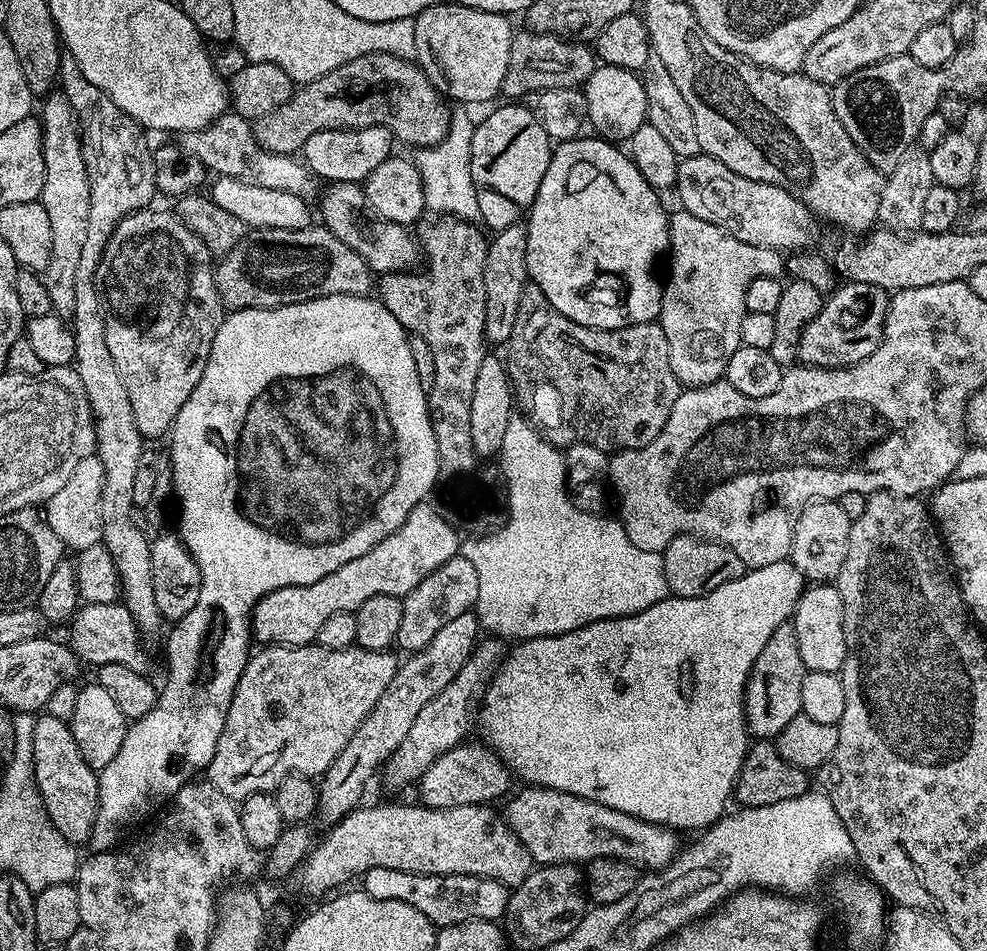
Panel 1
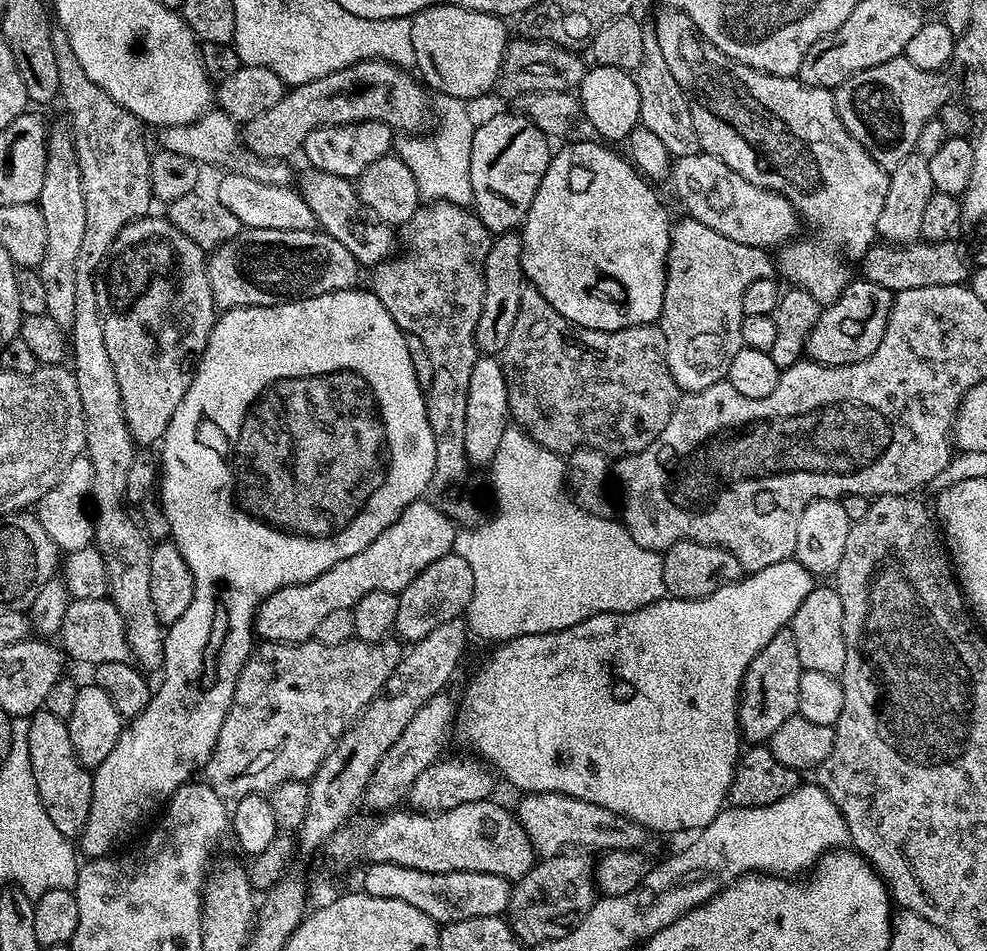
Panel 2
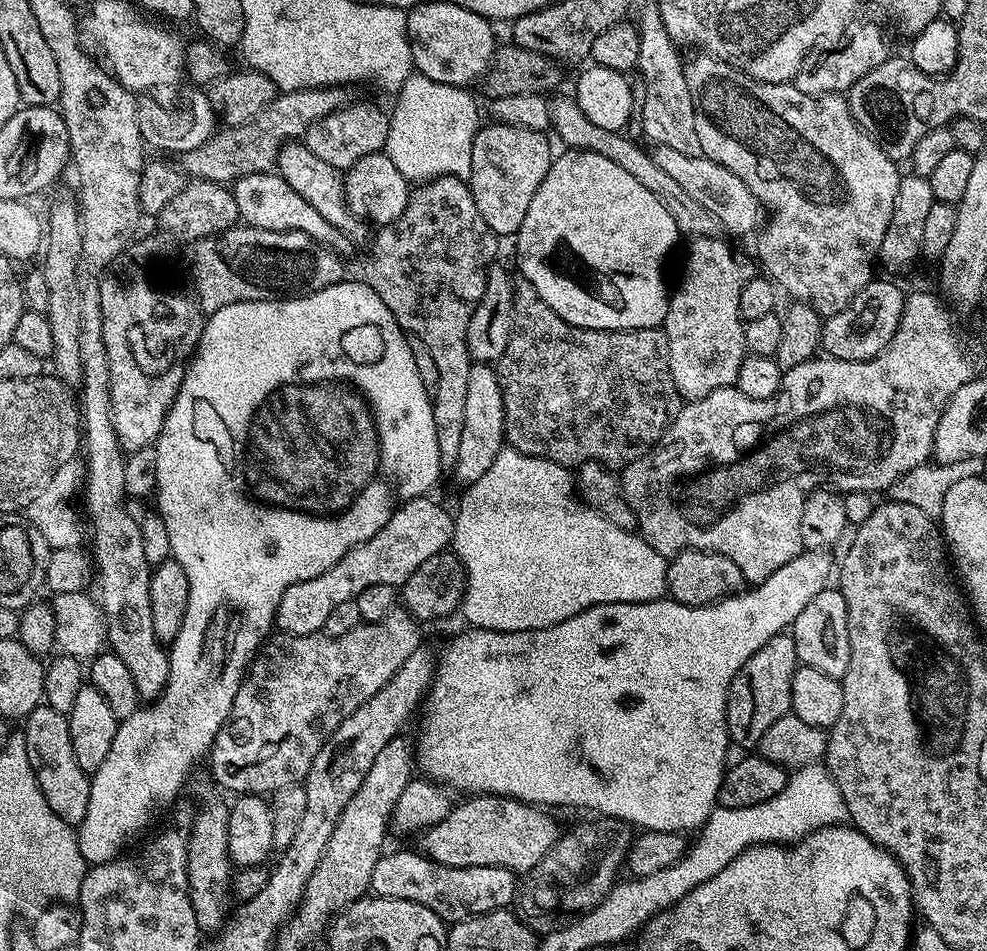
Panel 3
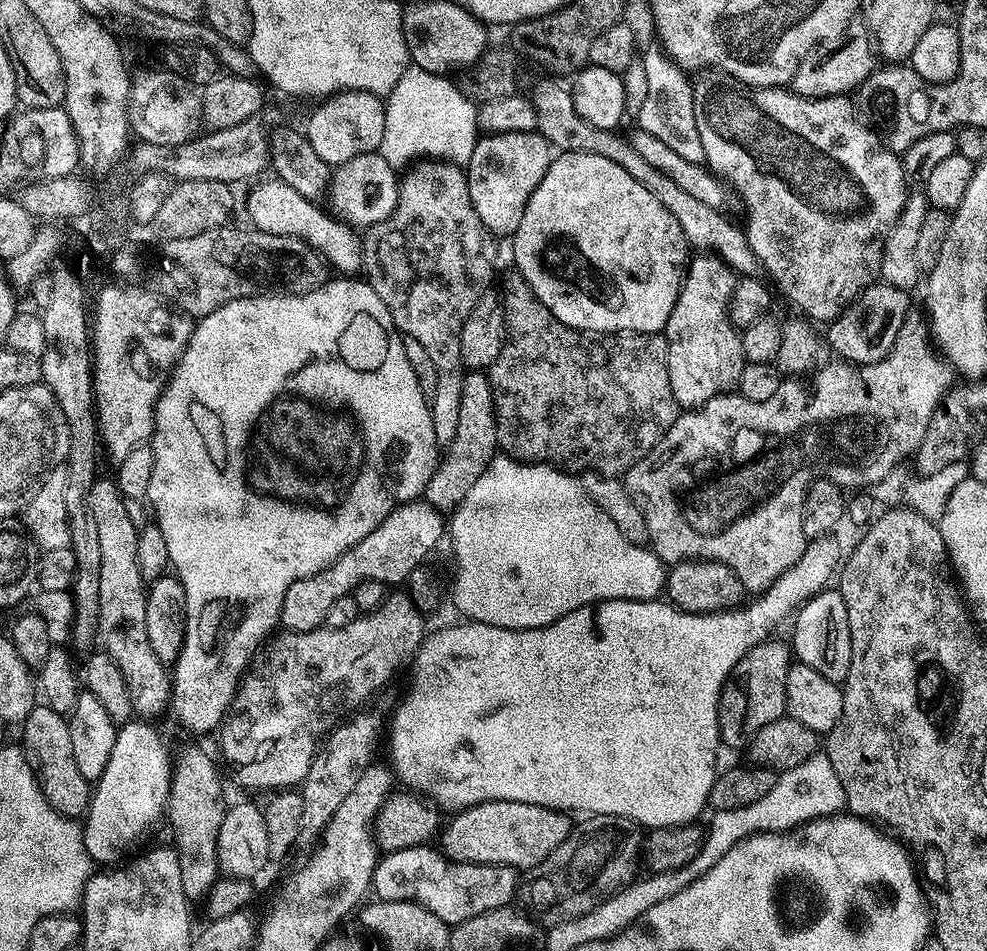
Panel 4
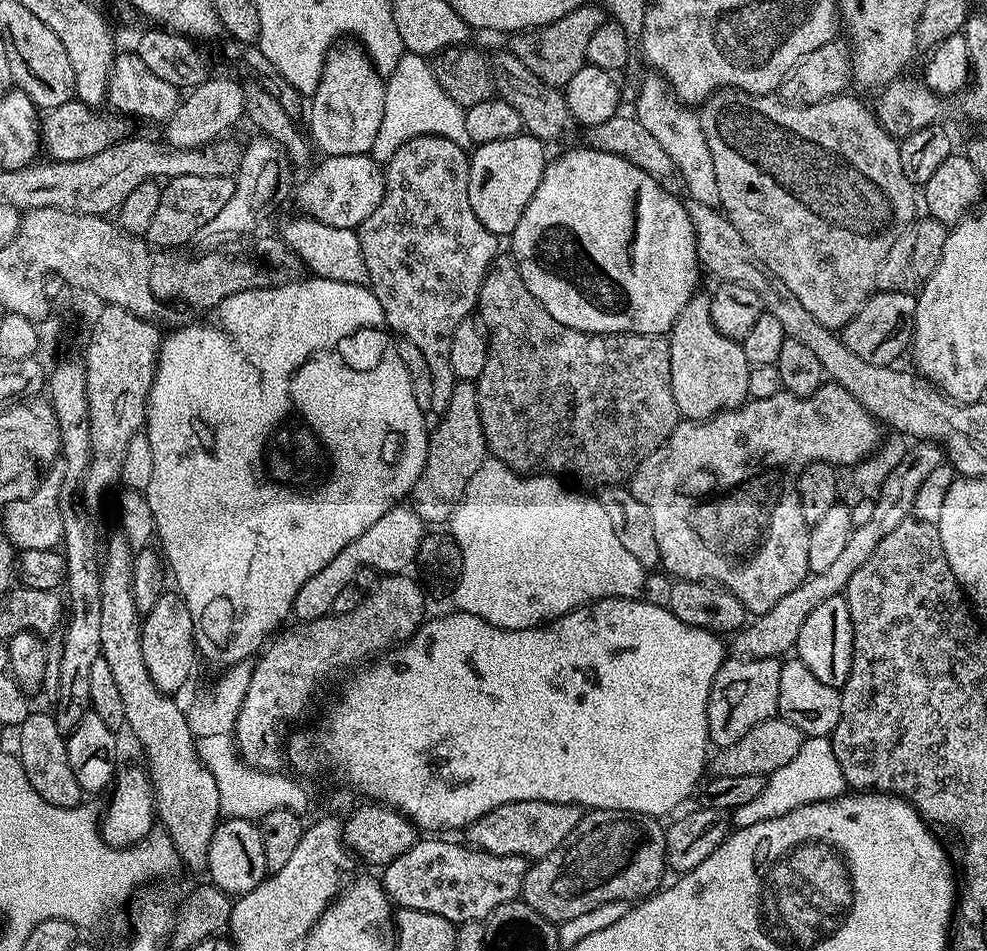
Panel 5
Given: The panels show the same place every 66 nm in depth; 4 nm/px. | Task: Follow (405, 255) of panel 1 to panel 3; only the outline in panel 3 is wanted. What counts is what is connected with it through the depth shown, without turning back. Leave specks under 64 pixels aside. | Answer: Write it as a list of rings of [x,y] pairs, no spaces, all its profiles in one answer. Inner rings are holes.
[[[299,139],[283,144],[276,159],[275,171],[287,182],[290,190],[302,194],[302,198],[306,198],[306,202],[310,202],[310,206],[314,206],[314,210],[318,210],[318,214],[322,214],[322,218],[326,218],[326,222],[337,228],[349,242],[353,245],[369,243],[369,225],[348,209],[341,173],[330,166],[330,162],[322,162],[322,158],[317,158],[314,150],[310,150],[307,144]]]

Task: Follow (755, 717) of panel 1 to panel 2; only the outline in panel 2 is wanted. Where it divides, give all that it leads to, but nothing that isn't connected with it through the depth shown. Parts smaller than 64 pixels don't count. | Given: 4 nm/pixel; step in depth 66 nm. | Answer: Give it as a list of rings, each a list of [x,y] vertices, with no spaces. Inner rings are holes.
[[[791,627],[778,630],[766,646],[750,662],[740,687],[740,705],[738,706],[738,722],[741,737],[749,745],[760,746],[771,740],[774,730],[786,722],[786,718],[798,713],[798,682],[801,674],[798,658],[798,642],[794,642]]]

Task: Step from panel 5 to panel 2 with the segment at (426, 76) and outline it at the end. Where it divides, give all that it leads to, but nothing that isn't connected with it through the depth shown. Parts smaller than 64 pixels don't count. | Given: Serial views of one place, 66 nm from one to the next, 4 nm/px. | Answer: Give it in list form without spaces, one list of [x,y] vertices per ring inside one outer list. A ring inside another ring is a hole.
[[[440,96],[437,101],[439,124],[435,134],[430,138],[401,137],[396,144],[396,154],[414,174],[423,199],[430,202],[447,200],[449,203],[463,203],[472,196],[470,153],[473,149],[476,122],[475,119],[472,120],[469,105],[465,101],[453,96]]]

